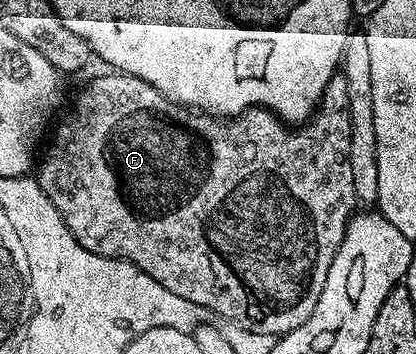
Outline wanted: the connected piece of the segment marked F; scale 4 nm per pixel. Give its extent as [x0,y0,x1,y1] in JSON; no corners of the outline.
[37,72,357,336]

